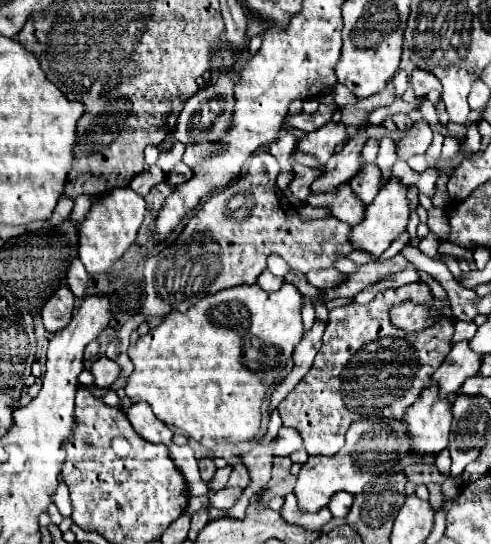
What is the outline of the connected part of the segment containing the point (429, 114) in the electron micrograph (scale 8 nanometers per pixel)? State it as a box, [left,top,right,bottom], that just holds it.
[420,97,450,135]

